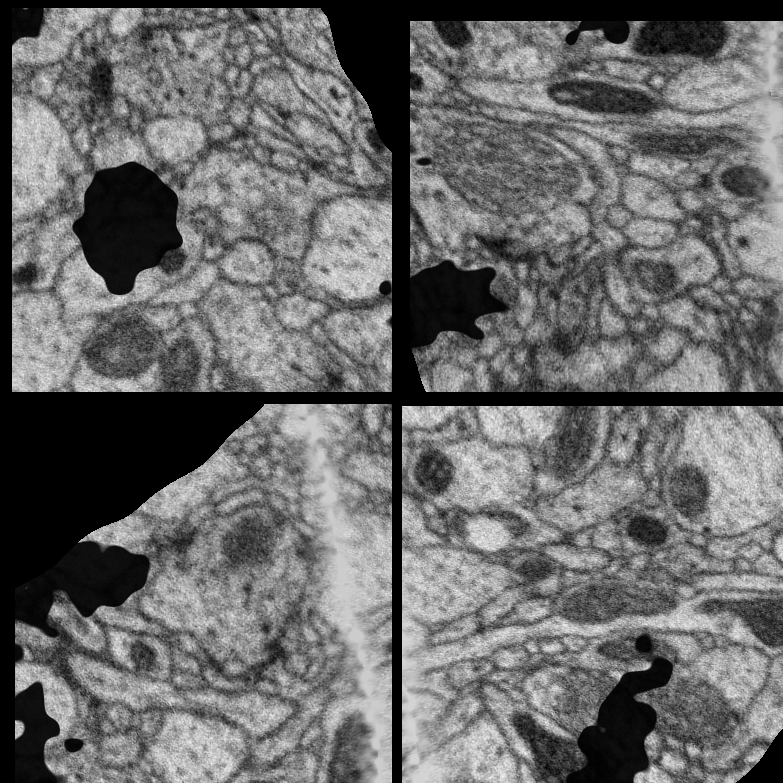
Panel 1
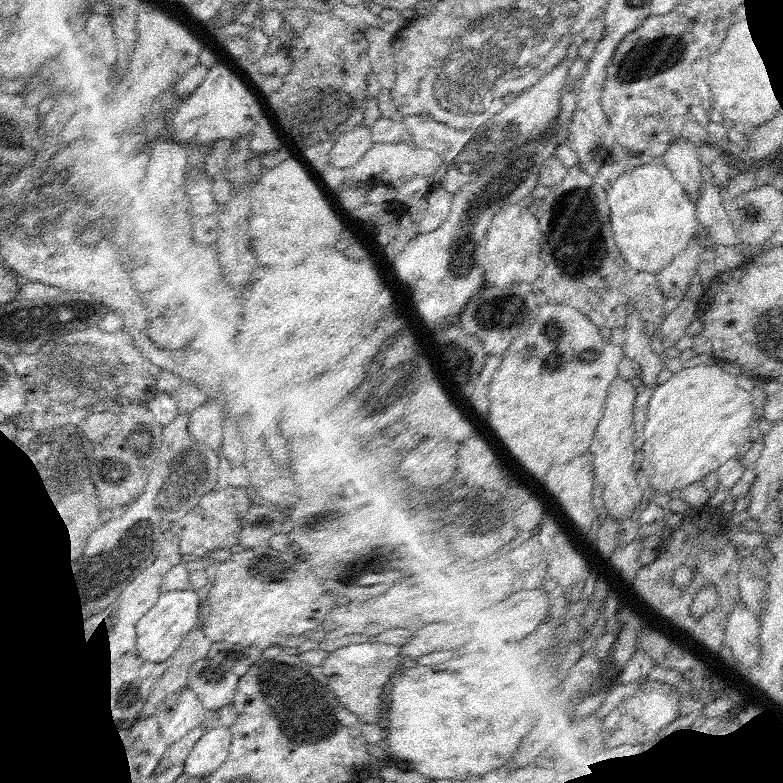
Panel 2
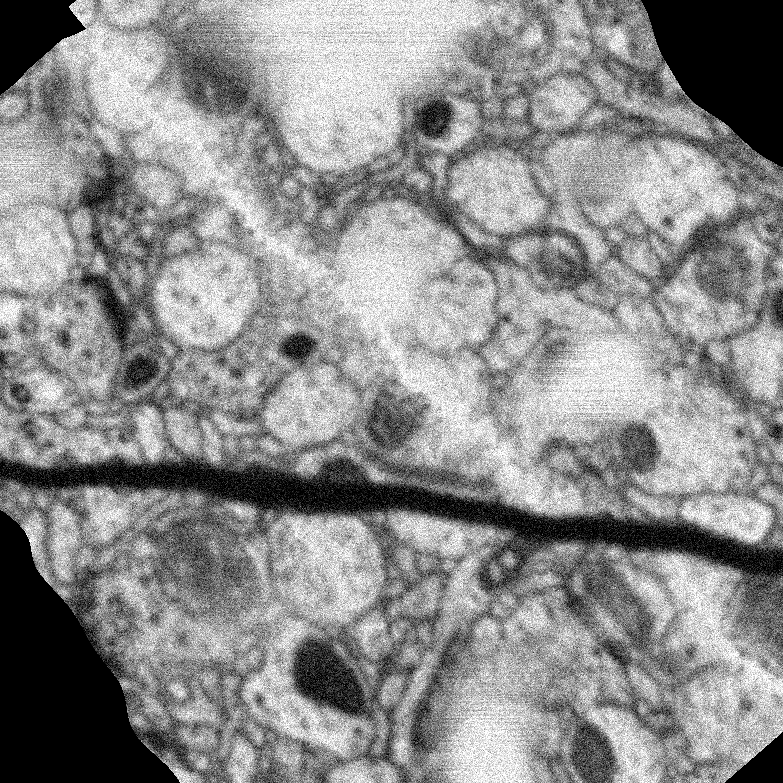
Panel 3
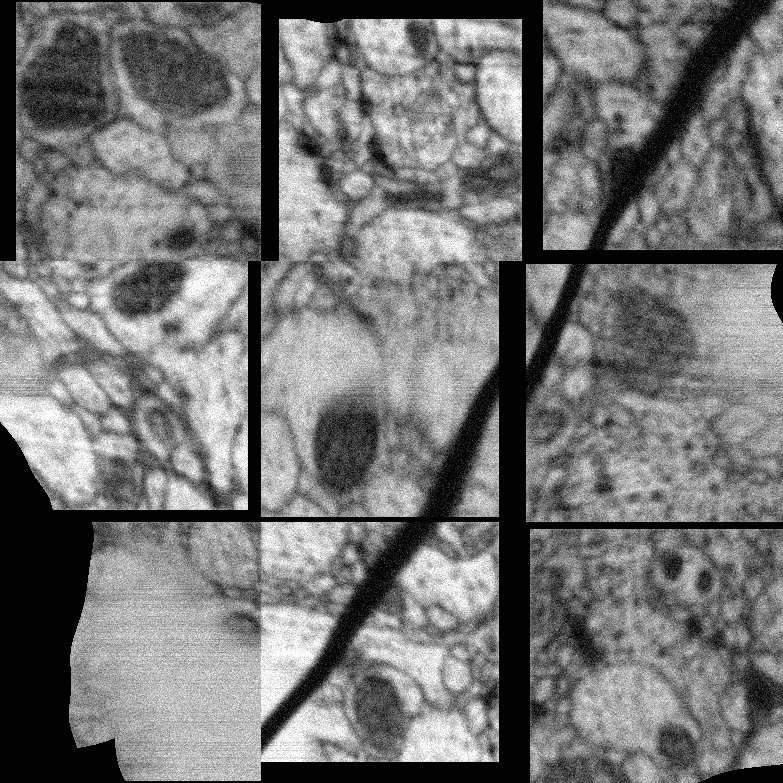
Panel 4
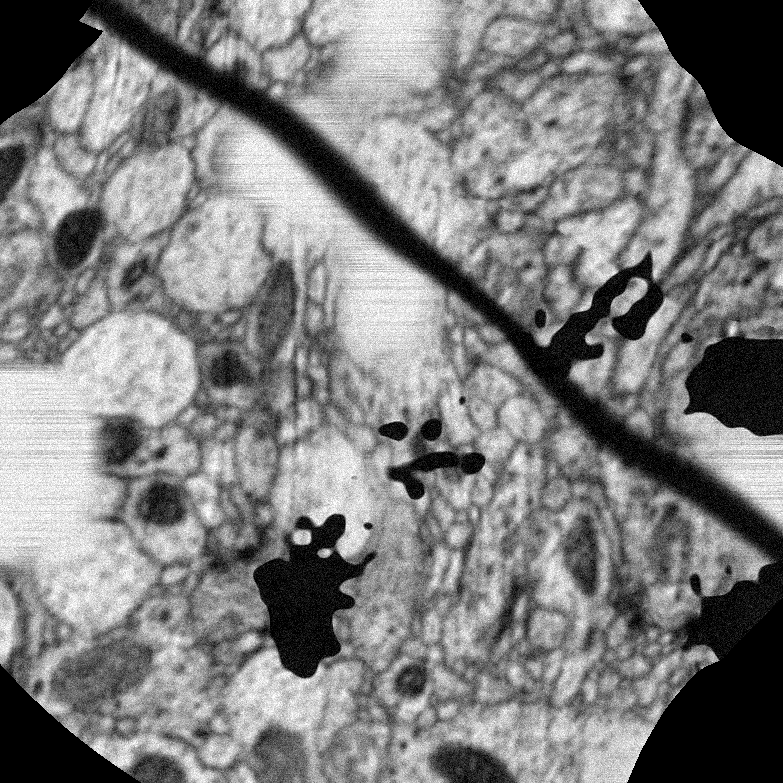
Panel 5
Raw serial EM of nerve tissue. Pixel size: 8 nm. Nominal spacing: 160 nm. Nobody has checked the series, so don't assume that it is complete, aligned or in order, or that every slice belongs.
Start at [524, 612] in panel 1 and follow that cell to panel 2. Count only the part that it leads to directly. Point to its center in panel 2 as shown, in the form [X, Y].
[205, 425]

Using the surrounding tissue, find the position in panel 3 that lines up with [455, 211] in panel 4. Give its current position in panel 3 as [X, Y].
[465, 565]

